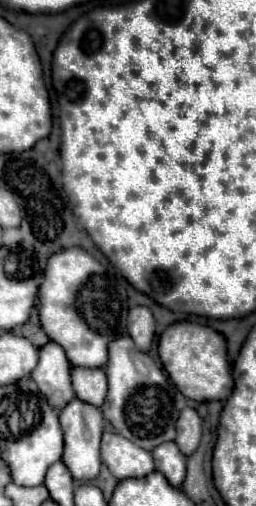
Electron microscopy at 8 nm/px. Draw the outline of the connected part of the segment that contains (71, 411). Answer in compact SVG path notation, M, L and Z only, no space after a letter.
M74 398L60 412L60 426L62 426L62 432L64 432L62 462L70 468L70 474L76 480L94 480L98 476L100 468L102 468L102 460L100 460L100 438L102 438L102 432L104 432L102 410Z

